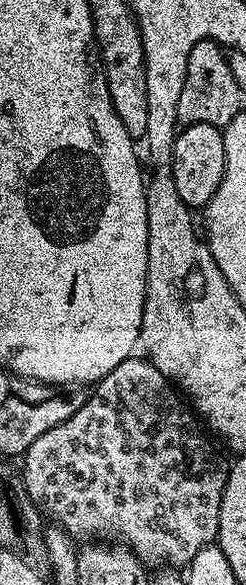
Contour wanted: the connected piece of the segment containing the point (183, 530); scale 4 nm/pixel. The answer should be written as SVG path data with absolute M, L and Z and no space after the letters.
M133 355L127 357L122 363L118 363L118 367L114 367L114 371L110 371L110 375L102 378L95 389L93 394L90 393L85 398L82 407L74 415L70 415L70 419L66 419L66 423L58 423L58 427L50 427L50 431L46 431L46 435L38 435L38 439L34 439L34 443L30 443L30 447L22 455L25 487L23 490L45 518L53 517L56 520L53 522L76 538L77 542L100 543L105 539L115 539L117 542L127 545L132 550L132 554L138 560L143 561L145 566L187 567L194 559L194 555L198 555L198 551L202 551L202 547L217 544L220 535L218 515L222 507L222 495L226 487L229 466L226 461L224 465L219 451L212 446L213 438L202 428L197 414L189 408L176 386L162 375L162 371L158 371L158 367L154 367L151 361L143 356Z

